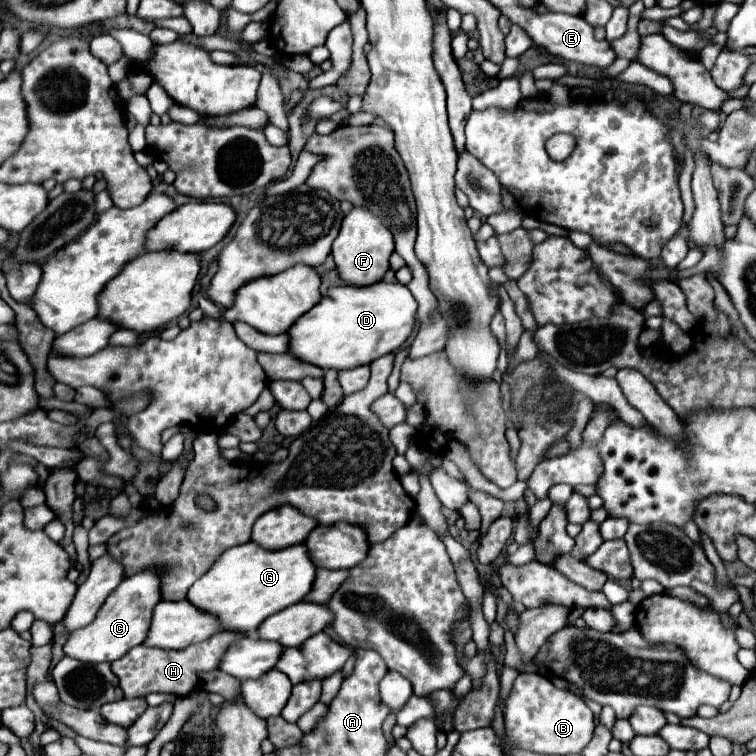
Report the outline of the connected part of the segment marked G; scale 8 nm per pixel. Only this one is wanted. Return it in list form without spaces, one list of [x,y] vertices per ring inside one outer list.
[[[250,541],[224,551],[224,555],[220,555],[220,559],[216,559],[216,563],[188,589],[186,599],[198,609],[216,615],[222,629],[254,633],[266,617],[302,601],[312,589],[314,573],[316,567],[310,561],[306,545],[300,543],[280,551],[266,551]]]

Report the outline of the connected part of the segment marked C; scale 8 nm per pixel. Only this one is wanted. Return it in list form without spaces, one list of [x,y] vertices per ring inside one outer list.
[[[142,571],[136,573],[128,579],[124,579],[120,583],[120,587],[116,587],[116,591],[112,591],[112,595],[108,595],[108,599],[104,601],[104,605],[100,607],[96,619],[82,627],[76,629],[66,645],[64,645],[64,655],[78,659],[82,663],[112,663],[116,659],[120,659],[122,655],[126,655],[132,647],[140,645],[146,639],[146,631],[148,631],[148,623],[150,623],[150,615],[154,605],[162,599],[160,597],[160,575],[156,575],[158,571]]]

